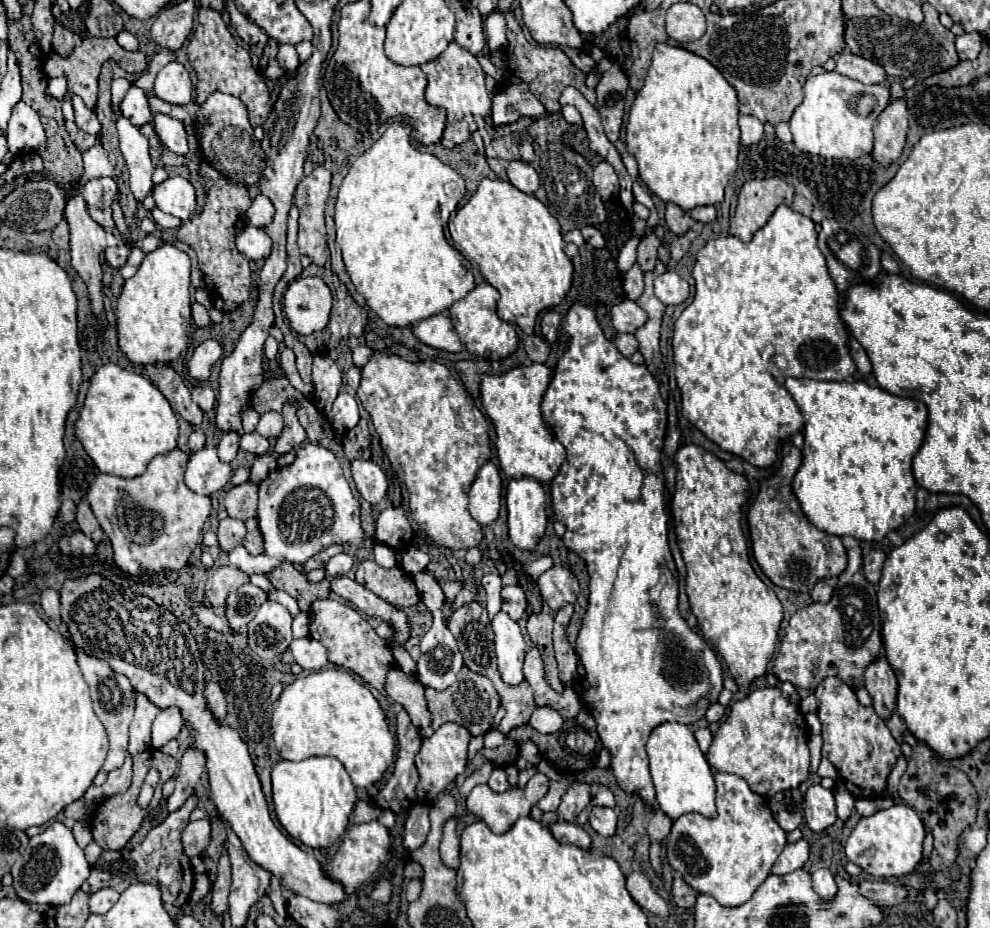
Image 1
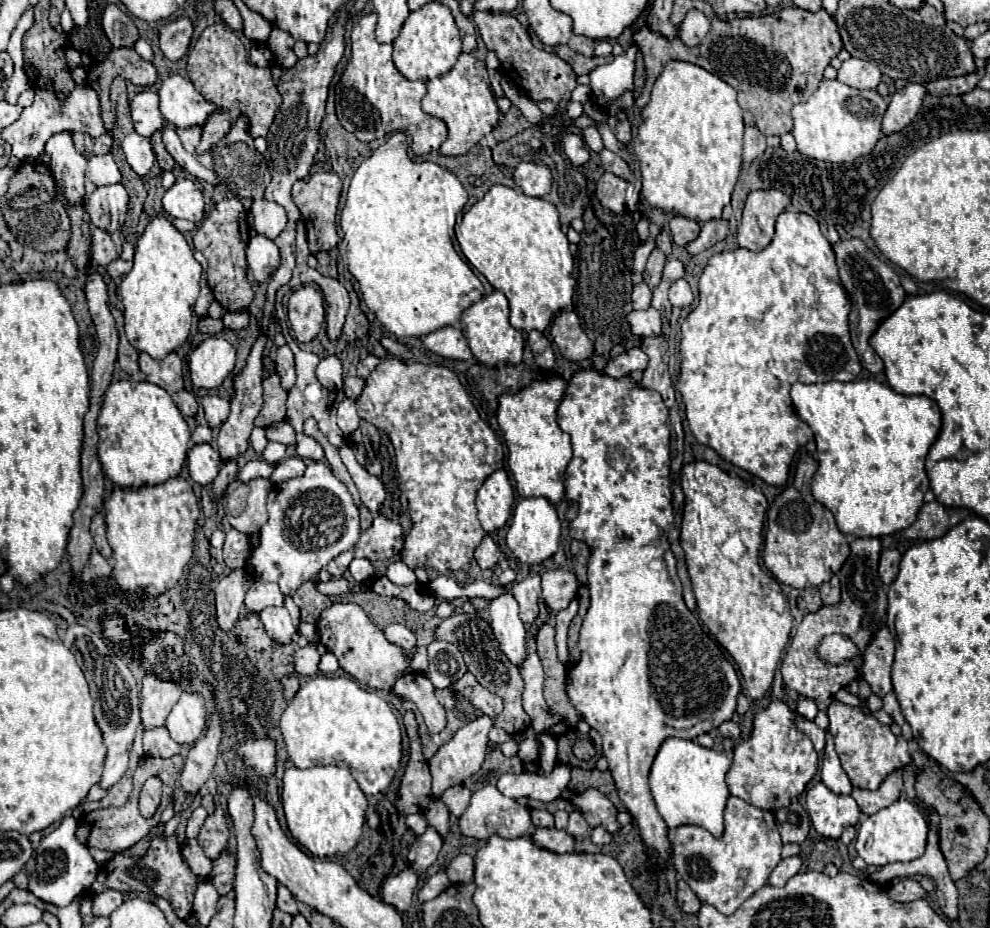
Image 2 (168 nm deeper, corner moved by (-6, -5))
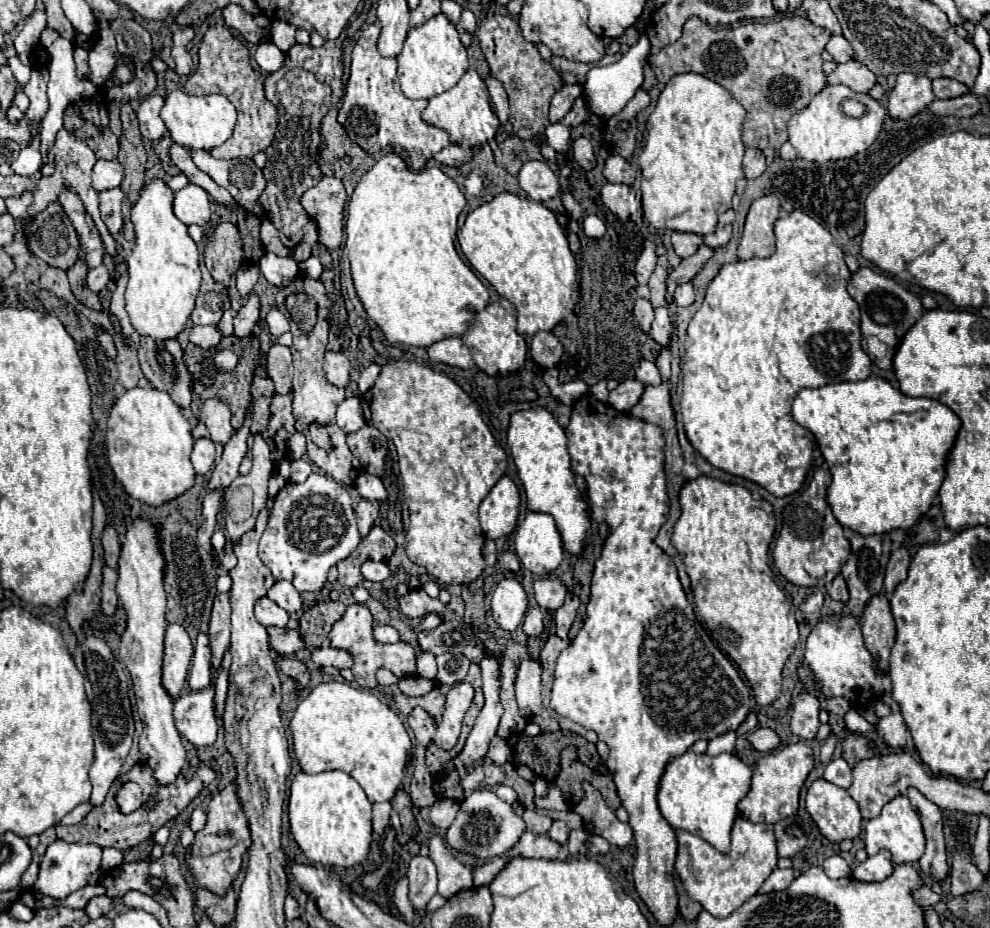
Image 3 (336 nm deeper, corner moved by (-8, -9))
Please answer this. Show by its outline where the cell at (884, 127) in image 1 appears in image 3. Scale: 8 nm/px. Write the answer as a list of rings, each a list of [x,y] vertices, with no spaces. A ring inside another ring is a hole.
[[[901,73],[897,75],[897,85],[889,95],[889,115],[891,119],[911,119],[923,111],[935,99],[931,91],[931,81],[925,75]]]

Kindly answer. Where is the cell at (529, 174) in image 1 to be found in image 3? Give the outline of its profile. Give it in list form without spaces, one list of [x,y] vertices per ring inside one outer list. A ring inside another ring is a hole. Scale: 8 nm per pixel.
[[[527,161],[519,171],[519,185],[533,201],[547,201],[559,195],[559,181],[545,161]]]

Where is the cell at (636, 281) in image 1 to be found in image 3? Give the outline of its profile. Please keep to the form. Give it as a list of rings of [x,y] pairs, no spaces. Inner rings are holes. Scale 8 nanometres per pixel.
[[[637,299],[633,315],[635,315],[637,323],[641,325],[641,329],[647,333],[651,327],[651,321],[653,321],[653,307],[651,307],[649,299]]]

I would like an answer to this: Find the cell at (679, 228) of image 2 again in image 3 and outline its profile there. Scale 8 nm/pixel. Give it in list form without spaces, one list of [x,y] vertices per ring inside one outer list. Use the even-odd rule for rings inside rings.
[[[675,231],[671,241],[673,241],[675,253],[681,259],[685,259],[685,257],[689,257],[689,255],[693,255],[697,251],[697,247],[703,243],[703,237],[697,235],[697,233],[679,233],[679,231]]]

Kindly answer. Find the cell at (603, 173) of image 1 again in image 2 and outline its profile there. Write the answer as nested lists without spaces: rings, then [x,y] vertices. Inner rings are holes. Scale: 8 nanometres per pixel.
[[[603,173],[601,179],[597,181],[595,193],[603,207],[611,209],[613,213],[623,213],[625,211],[625,189],[627,189],[625,179],[611,175],[611,173]]]

